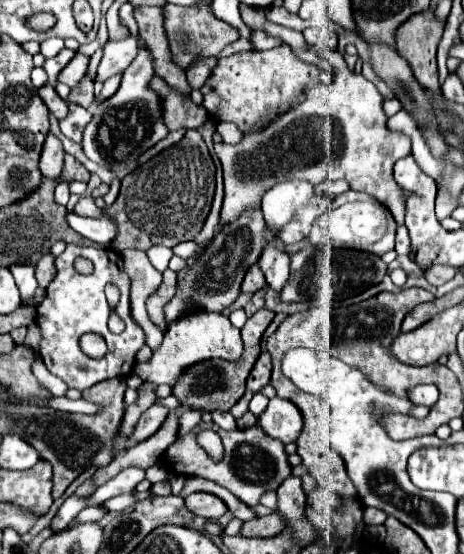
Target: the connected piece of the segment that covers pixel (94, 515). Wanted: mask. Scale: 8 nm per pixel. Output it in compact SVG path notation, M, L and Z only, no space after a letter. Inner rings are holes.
M90 506L85 509L83 509L76 517L75 519L68 525L69 526L75 526L80 523L85 522L97 522L104 516L106 516L109 513L108 510L102 509L100 507L96 506Z

